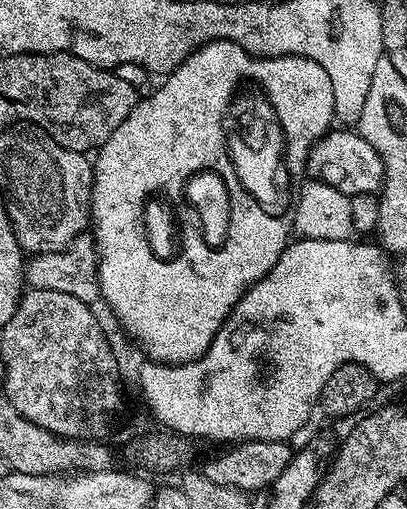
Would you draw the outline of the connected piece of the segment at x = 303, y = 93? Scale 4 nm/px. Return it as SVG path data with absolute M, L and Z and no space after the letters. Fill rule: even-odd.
M219 40L218 42L208 42L206 46L200 46L197 50L193 50L191 56L187 56L187 60L183 60L176 68L164 75L162 82L165 83L154 94L149 94L146 98L144 95L138 101L137 106L127 116L127 120L123 120L123 124L119 124L119 128L115 128L115 132L111 132L109 139L96 151L95 157L92 159L93 204L91 207L91 233L97 247L97 282L101 286L100 297L103 299L103 302L105 298L106 304L113 309L113 314L121 321L122 328L145 349L144 357L146 359L155 362L169 362L172 366L178 366L180 362L194 362L196 358L202 358L207 352L207 348L211 348L211 344L215 340L219 328L227 320L227 316L235 308L235 304L239 304L241 297L263 276L267 276L271 272L271 268L275 268L279 256L285 251L285 247L291 241L291 235L285 230L285 226L281 226L281 222L273 222L273 218L265 218L265 214L261 214L261 210L257 210L257 206L253 206L253 202L249 202L249 198L245 198L245 194L241 194L243 188L237 186L237 178L233 171L233 162L229 159L229 148L225 144L227 111L230 109L225 102L225 94L229 94L229 90L233 90L233 82L237 82L237 78L249 78L249 74L253 74L253 78L257 78L257 82L265 82L265 86L269 86L269 90L277 90L277 98L289 98L289 102L301 102L301 138L319 139L324 134L329 133L335 122L335 92L331 92L331 76L327 76L327 68L319 68L319 64L315 64L315 60L304 58L303 56L255 58L243 48L234 46L233 43L227 40ZM205 170L212 170L221 176L223 183L227 186L227 192L230 193L229 235L220 247L211 247L205 243L200 229L192 224L185 231L183 229L180 231L179 249L176 253L169 258L160 258L153 254L151 248L148 246L148 238L145 235L144 208L146 202L154 196L167 196L165 194L180 195L184 191L189 178L193 174Z

